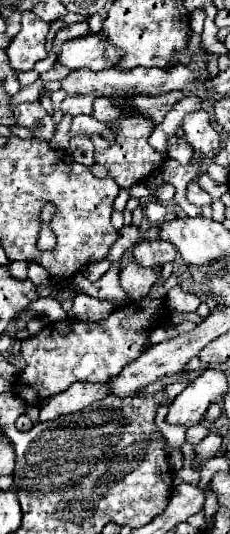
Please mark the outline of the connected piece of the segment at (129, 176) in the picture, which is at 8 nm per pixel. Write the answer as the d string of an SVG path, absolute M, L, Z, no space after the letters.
M130 116L130 118L124 118L120 124L112 126L112 128L118 136L114 146L110 146L100 136L92 138L92 142L94 142L94 160L96 160L96 164L102 164L102 166L108 168L110 176L116 180L116 184L120 188L130 188L130 186L138 184L144 176L148 176L150 172L154 172L162 166L162 156L148 143L148 134L154 128L152 122L148 122L140 116Z

